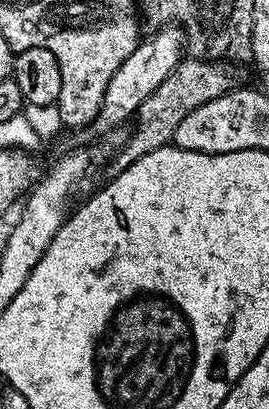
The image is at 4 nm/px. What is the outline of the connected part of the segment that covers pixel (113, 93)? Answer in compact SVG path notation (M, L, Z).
M167 24L150 39L141 40L129 58L118 67L114 79L104 96L104 102L94 122L94 129L104 133L115 125L133 118L142 101L147 98L170 75L177 63L183 58L186 38L184 30L175 24Z

